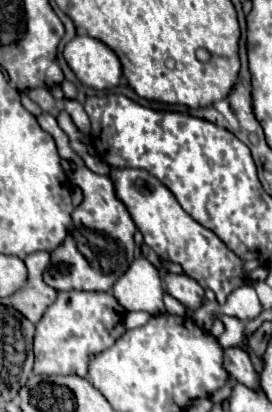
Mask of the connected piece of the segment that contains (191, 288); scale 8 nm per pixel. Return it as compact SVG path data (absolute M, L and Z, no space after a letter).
M164 274L164 284L166 284L166 292L170 296L174 296L178 302L182 302L184 306L190 308L198 308L204 300L204 288L190 278L188 274Z

